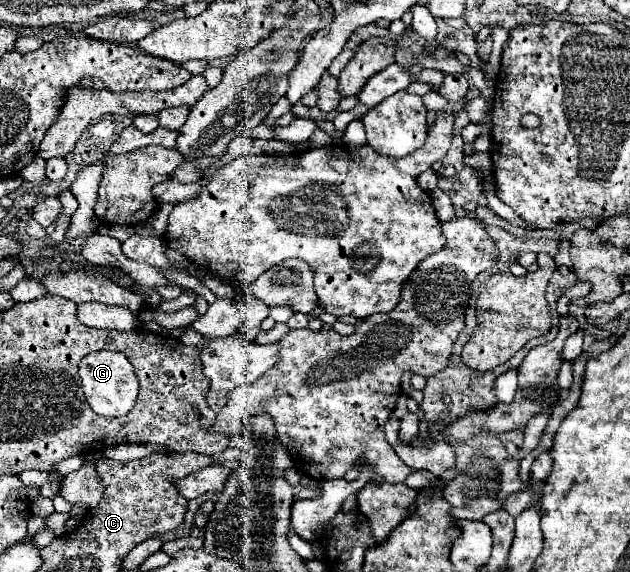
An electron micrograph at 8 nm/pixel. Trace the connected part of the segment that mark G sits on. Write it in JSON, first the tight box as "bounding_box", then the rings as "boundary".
{"bounding_box":[80,351,138,417],"boundary":[[[96,351],[80,361],[80,379],[88,405],[94,413],[104,417],[126,415],[138,397],[138,379],[134,375],[132,363],[118,351]]]}

